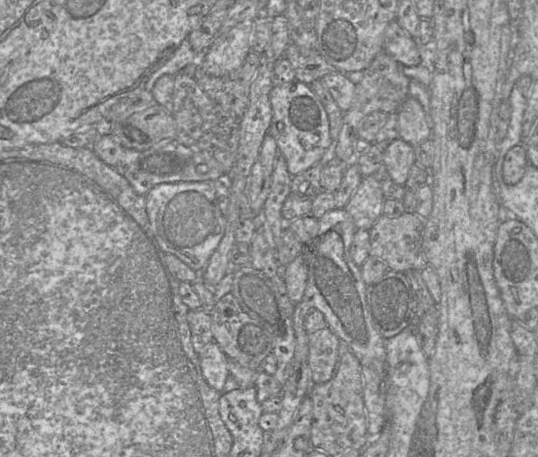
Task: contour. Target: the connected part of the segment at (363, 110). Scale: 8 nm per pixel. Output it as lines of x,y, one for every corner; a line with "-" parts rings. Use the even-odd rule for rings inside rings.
382,50
363,73
362,80
356,84
354,101
342,119
341,132
336,147
338,159
348,159
356,155
356,146
360,140
357,136
357,128
366,116
373,112
395,113
409,98
411,79
403,73
403,66
385,51

